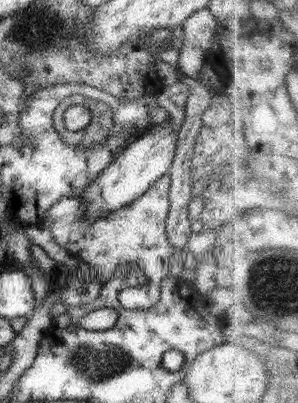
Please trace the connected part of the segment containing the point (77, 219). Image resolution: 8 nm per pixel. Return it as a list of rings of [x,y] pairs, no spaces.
[[[166,174],[142,197],[115,212],[95,218],[91,224],[85,222],[85,210],[81,199],[73,196],[63,198],[45,213],[43,226],[53,232],[53,241],[61,245],[73,259],[97,269],[97,275],[103,275],[107,271],[107,281],[114,278],[116,271],[113,269],[117,269],[119,265],[137,263],[137,267],[144,267],[145,275],[150,281],[156,286],[161,286],[162,281],[170,275],[169,259],[174,253],[174,246],[169,242],[166,232],[170,189],[171,179]]]

